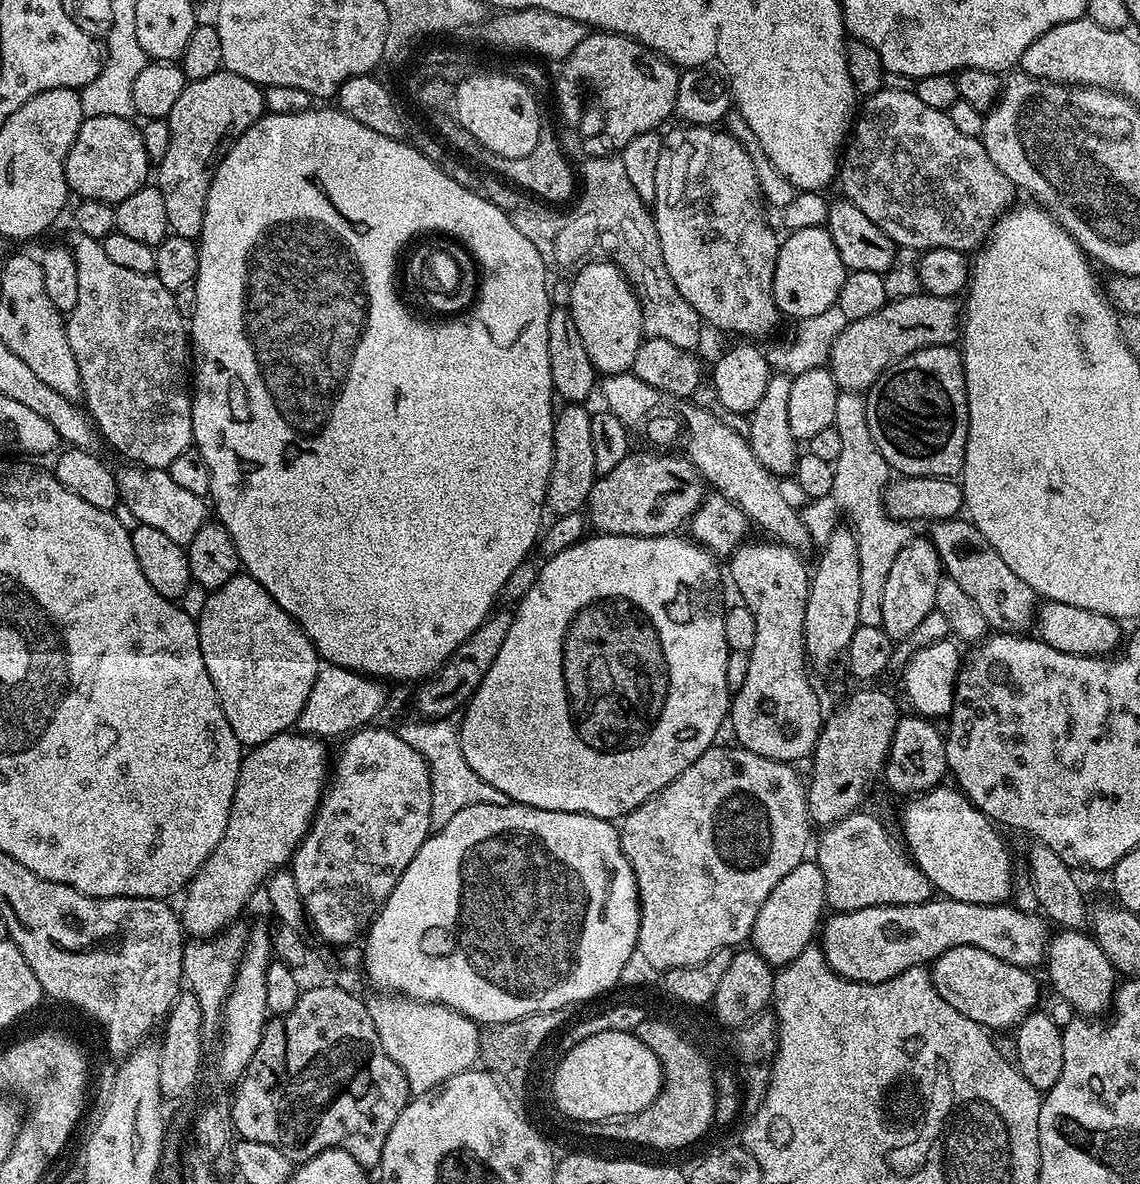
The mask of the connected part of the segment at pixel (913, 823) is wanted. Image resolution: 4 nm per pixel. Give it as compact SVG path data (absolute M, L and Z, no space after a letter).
M941 786L931 788L929 792L922 792L919 796L913 796L907 801L908 804L904 808L904 840L908 843L906 847L907 855L910 857L913 864L920 869L922 874L926 874L926 878L932 884L933 889L937 893L943 894L949 900L957 900L958 902L974 902L975 904L1002 904L1005 903L1013 895L1014 879L1012 880L1012 860L1008 857L1008 852L1004 849L1004 840L999 836L997 825L988 817L983 816L979 810L974 807L968 797L963 792L955 787Z

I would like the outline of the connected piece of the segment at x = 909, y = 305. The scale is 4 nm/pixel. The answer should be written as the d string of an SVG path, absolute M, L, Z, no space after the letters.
M921 290L915 296L889 300L878 314L870 314L870 318L845 323L827 353L827 363L837 389L863 393L894 362L930 346L955 345L961 336L961 301L951 296L931 296Z

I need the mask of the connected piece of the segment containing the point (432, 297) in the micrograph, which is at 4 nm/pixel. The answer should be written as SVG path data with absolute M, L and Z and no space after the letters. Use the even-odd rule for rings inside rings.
M416 228L412 236L404 236L404 240L400 240L400 248L396 248L396 256L392 256L392 292L396 292L396 300L400 308L404 308L404 312L408 312L412 320L420 320L420 324L448 324L450 318L446 316L460 312L466 302L468 306L464 308L464 314L460 320L464 320L464 316L472 316L472 312L480 308L480 300L484 300L484 284L488 284L488 268L484 268L486 280L472 280L470 286L462 286L460 308L458 310L450 308L450 298L444 296L444 310L442 310L442 292L438 292L438 286L434 286L434 282L430 280L428 264L426 264L428 254L426 254L426 248L422 248L426 240L430 240L432 234L438 230L440 228ZM436 316L442 316L442 318L436 318Z

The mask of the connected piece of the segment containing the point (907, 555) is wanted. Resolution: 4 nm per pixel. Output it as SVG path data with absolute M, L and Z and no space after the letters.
M928 538L909 539L907 546L898 550L898 558L894 558L894 566L890 566L890 578L886 578L886 586L882 589L882 606L878 610L878 624L893 642L907 641L914 634L914 629L925 620L926 614L936 611L941 578L938 550Z

